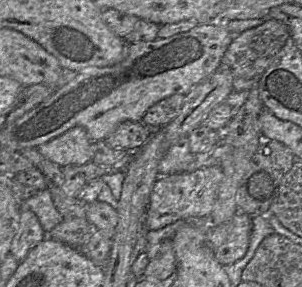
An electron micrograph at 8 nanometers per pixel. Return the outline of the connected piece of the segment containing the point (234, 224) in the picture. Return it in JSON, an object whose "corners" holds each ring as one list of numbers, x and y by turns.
{"corners":[[237,212,231,221,208,228,205,242,222,265,229,265,246,254,251,230,251,216]]}

